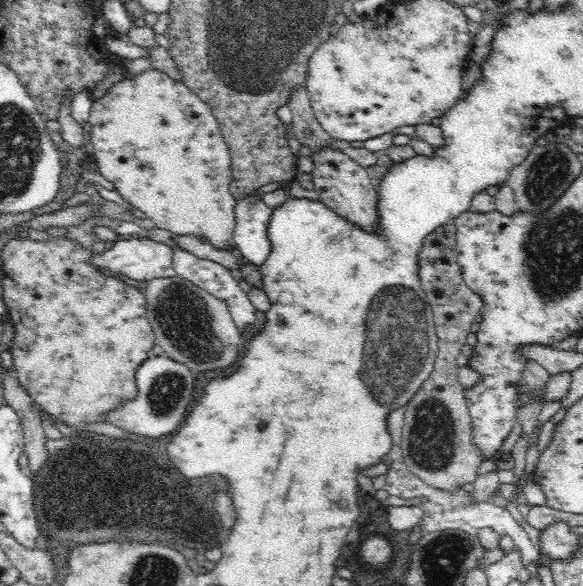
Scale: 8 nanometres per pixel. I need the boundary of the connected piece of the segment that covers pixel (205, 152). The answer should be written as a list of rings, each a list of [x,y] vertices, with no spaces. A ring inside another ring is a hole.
[[[154,68],[148,69],[130,79],[124,79],[116,83],[102,99],[96,99],[90,112],[90,143],[94,143],[94,159],[98,161],[98,171],[108,181],[112,182],[115,191],[118,192],[132,207],[140,209],[148,219],[156,223],[156,227],[178,235],[189,235],[200,238],[205,244],[212,244],[214,248],[224,250],[232,242],[231,235],[235,230],[235,205],[239,198],[231,192],[233,180],[232,155],[228,145],[224,143],[224,137],[220,137],[220,125],[217,117],[212,113],[210,105],[206,105],[200,98],[180,80],[174,80],[169,75]]]

